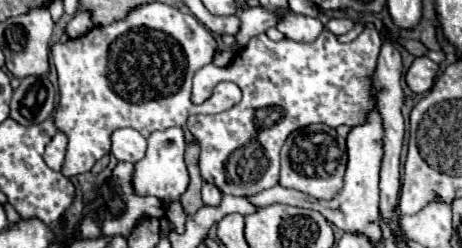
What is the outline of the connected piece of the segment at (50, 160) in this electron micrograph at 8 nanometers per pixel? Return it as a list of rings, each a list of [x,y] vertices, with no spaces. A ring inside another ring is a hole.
[[[58,132],[58,134],[50,140],[50,144],[46,146],[44,162],[46,162],[52,170],[56,170],[56,172],[60,172],[62,166],[64,166],[66,146],[68,146],[68,138],[66,138],[66,134],[62,134],[62,132]]]

